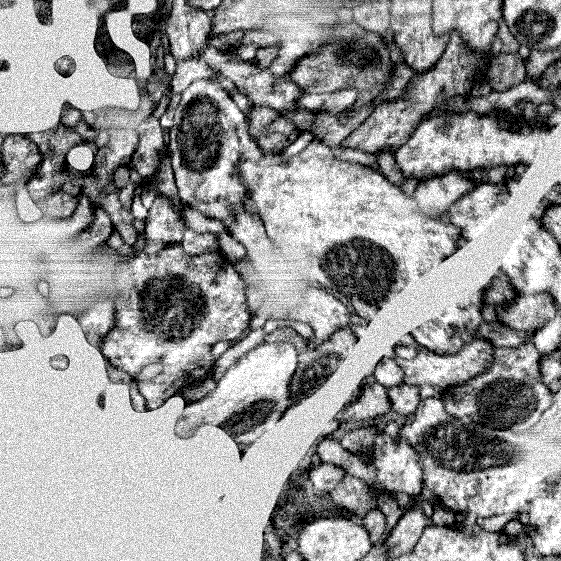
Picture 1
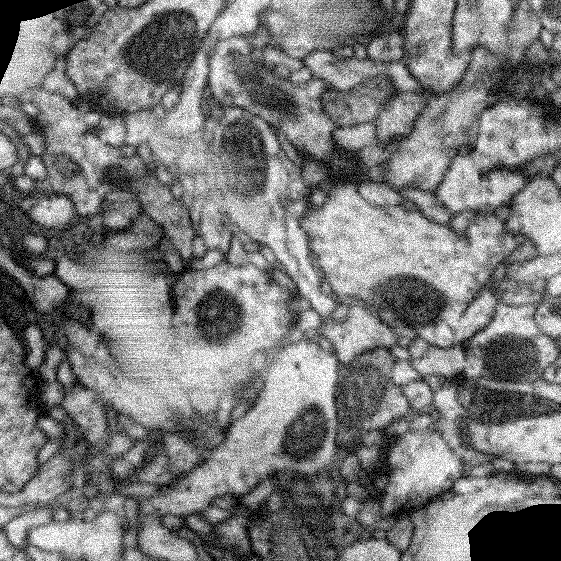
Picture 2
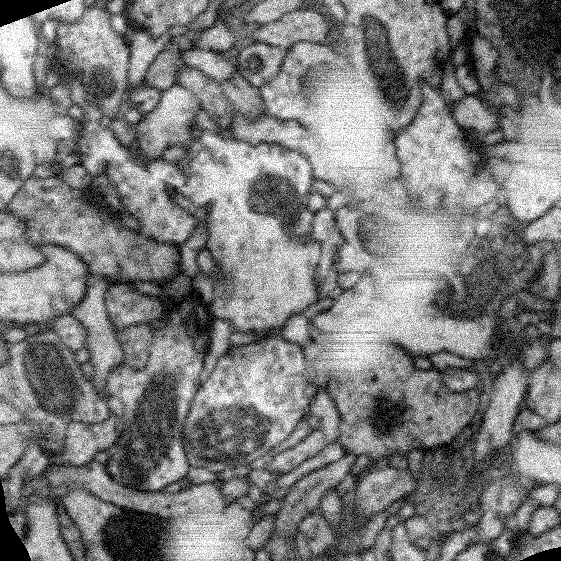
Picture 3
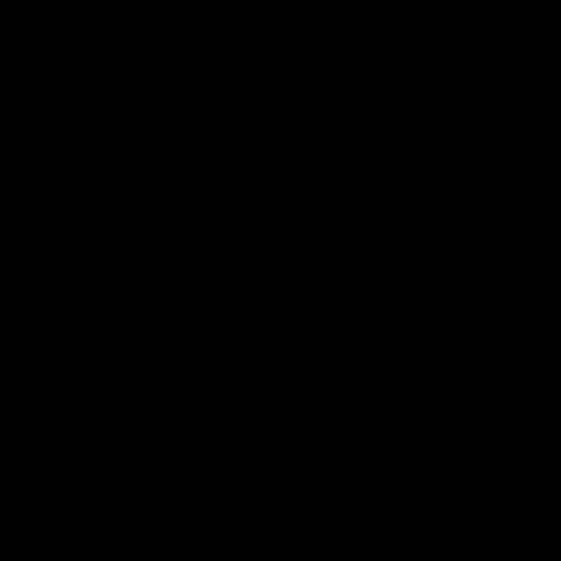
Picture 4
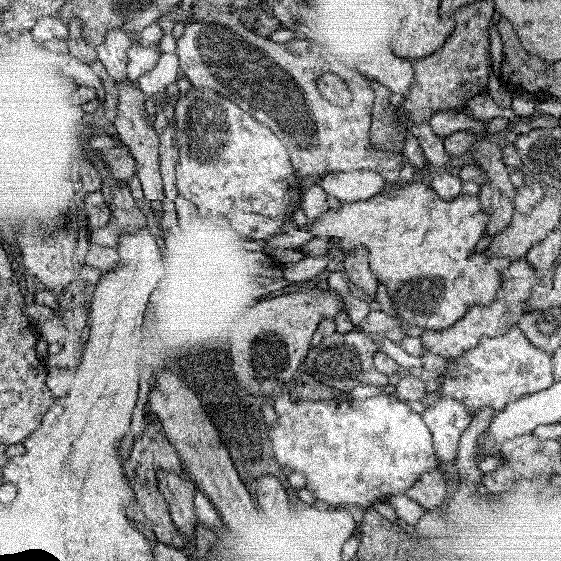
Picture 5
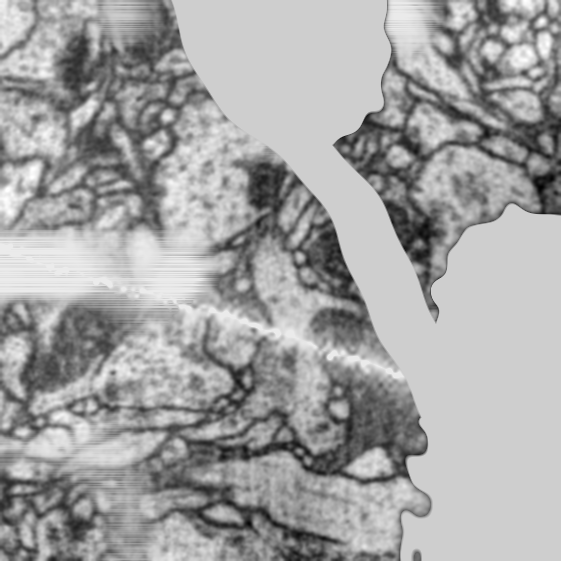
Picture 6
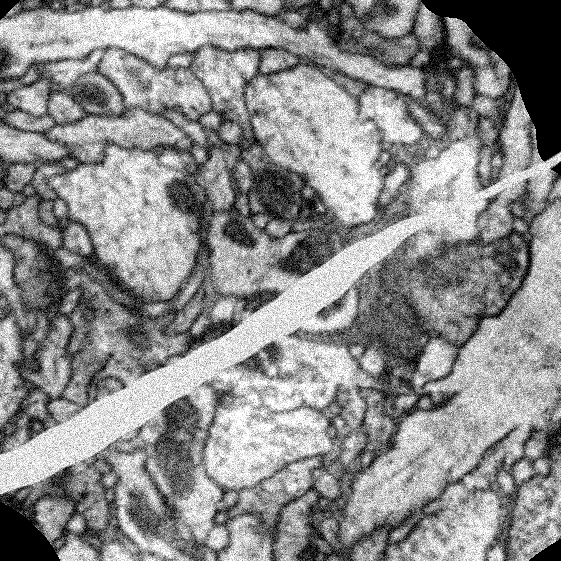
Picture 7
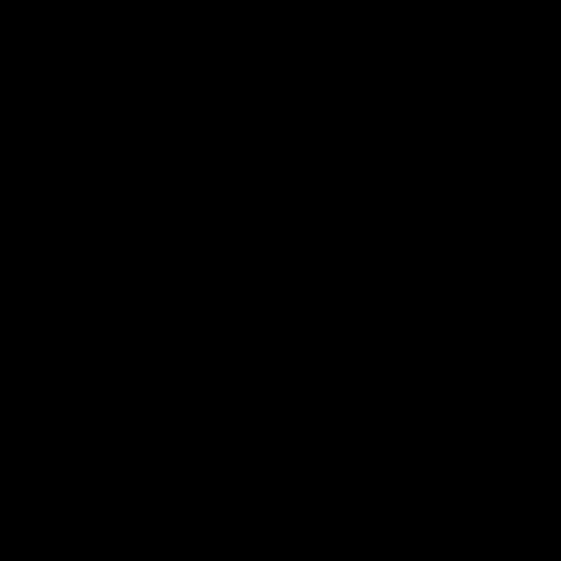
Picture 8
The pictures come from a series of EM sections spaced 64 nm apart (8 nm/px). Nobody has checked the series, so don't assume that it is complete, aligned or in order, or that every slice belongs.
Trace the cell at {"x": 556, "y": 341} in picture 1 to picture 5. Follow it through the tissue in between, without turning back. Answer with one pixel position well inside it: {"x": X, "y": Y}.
{"x": 542, "y": 258}

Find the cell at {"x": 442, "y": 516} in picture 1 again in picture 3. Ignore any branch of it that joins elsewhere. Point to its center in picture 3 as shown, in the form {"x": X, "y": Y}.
{"x": 467, "y": 79}

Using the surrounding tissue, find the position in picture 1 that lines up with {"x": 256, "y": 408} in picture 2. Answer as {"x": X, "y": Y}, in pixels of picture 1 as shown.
{"x": 201, "y": 398}

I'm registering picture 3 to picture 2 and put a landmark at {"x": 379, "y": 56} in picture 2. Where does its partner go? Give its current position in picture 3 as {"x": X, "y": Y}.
{"x": 77, "y": 338}

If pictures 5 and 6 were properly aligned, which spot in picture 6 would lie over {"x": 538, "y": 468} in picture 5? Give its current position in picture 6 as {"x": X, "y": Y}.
{"x": 471, "y": 48}

